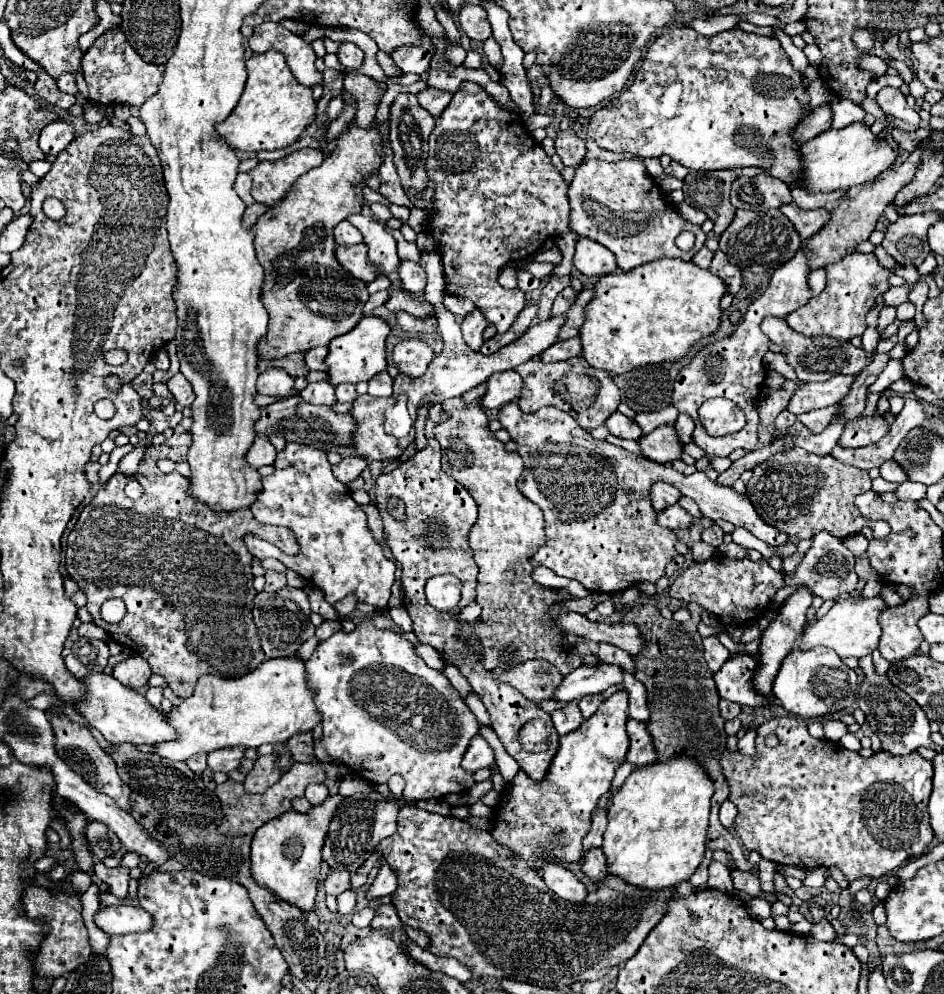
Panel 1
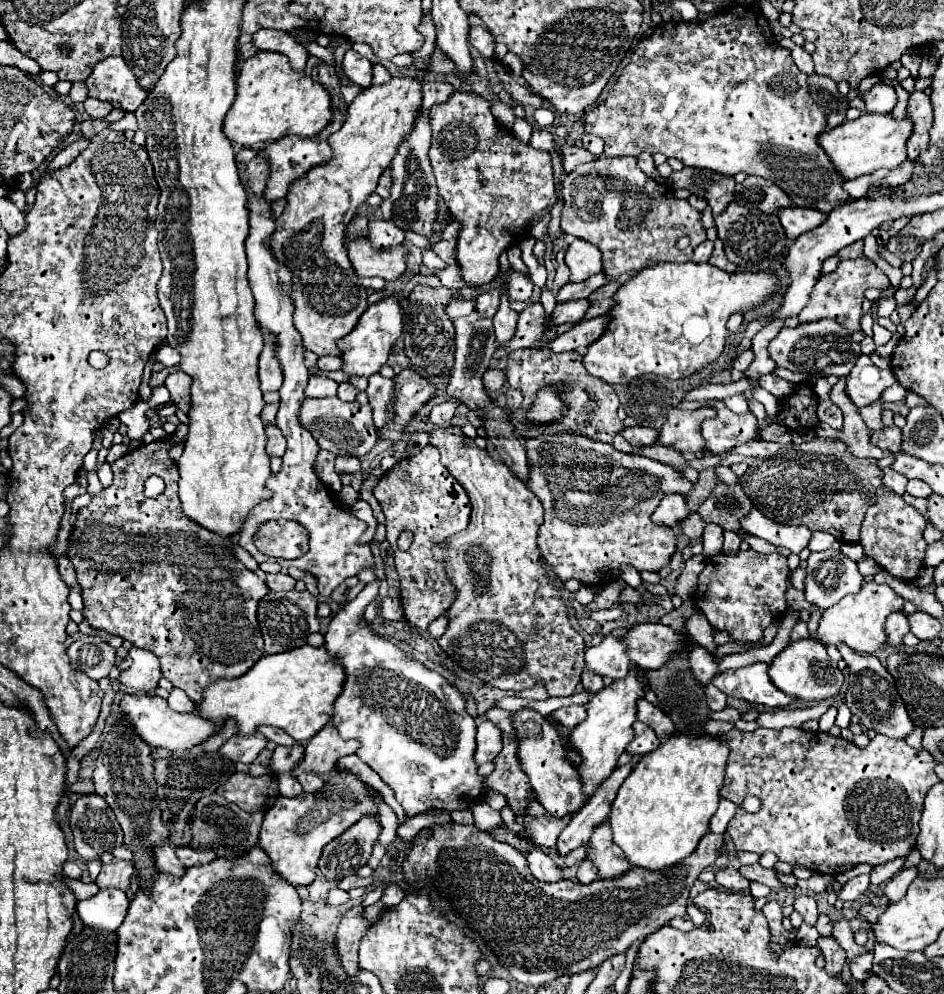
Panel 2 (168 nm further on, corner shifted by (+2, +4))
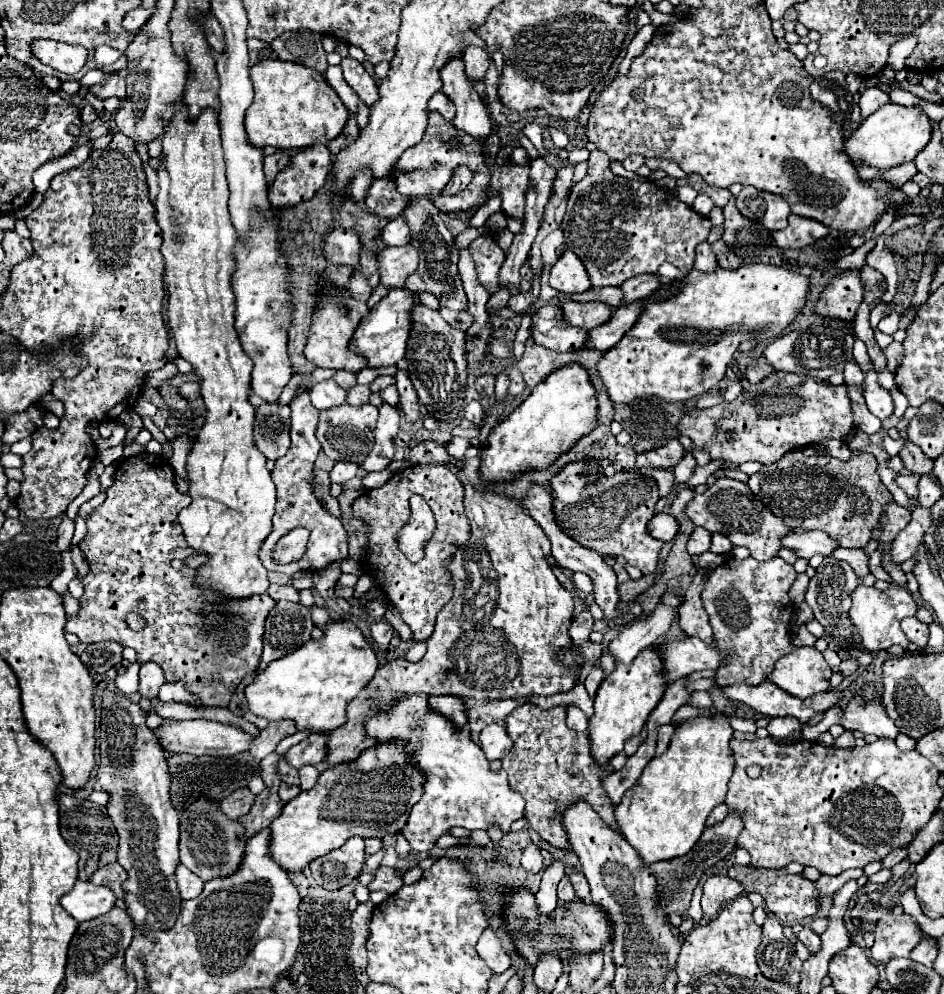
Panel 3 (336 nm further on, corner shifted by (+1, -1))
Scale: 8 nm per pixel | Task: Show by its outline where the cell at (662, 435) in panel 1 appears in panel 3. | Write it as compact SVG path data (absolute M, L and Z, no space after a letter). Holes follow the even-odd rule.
M774 372L766 380L762 380L758 386L750 386L744 390L744 394L734 402L722 402L714 408L706 410L690 410L684 414L678 422L678 432L688 436L692 440L692 450L706 450L712 460L720 462L732 462L732 464L744 464L750 460L756 460L760 464L772 464L788 450L796 450L808 444L818 444L824 438L838 438L842 440L850 428L852 428L852 412L848 404L848 394L844 384L832 386L828 380L812 378L812 376L800 376L790 372ZM734 430L736 438L726 438L726 432Z

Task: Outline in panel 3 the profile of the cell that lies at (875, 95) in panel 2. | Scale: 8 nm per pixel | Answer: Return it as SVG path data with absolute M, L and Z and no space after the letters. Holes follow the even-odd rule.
M866 88L864 92L862 92L862 96L860 96L860 110L862 110L862 118L866 118L866 116L870 116L872 112L876 112L880 106L884 106L884 104L890 104L890 96L884 92L884 90L880 90L880 88Z

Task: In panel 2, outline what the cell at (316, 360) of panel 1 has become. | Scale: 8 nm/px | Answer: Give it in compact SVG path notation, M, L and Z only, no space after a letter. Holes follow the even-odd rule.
M325 355L325 357L319 357L317 365L319 365L319 369L321 369L321 371L337 371L337 369L341 369L343 361L341 361L339 357L333 357L333 355Z

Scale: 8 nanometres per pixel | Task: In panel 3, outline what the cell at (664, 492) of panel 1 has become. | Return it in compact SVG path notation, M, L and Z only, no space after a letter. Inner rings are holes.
M660 512L656 514L650 522L648 522L648 532L658 538L658 540L664 540L664 542L670 542L676 534L678 534L678 520L672 516L672 514L666 514L666 512Z

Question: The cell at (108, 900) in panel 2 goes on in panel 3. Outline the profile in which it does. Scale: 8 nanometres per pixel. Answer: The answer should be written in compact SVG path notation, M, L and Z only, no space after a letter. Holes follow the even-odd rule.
M78 880L62 900L62 908L76 918L76 922L88 922L102 914L108 914L116 906L116 896L104 886Z

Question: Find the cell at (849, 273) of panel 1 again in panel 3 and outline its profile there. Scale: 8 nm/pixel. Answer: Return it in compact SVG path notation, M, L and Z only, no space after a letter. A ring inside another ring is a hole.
M844 270L842 274L830 278L814 304L814 312L850 322L864 300L864 292L866 288L860 278L860 270Z

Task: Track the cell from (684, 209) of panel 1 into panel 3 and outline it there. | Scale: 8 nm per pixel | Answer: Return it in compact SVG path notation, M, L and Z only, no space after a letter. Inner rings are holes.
M698 194L698 198L694 200L692 208L694 208L698 214L706 216L706 214L708 214L708 212L714 208L714 202L712 202L708 196L704 196L704 194Z

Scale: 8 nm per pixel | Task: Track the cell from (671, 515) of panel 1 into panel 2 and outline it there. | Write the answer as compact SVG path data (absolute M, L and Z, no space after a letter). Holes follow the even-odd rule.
M693 513L693 515L689 515L689 517L685 517L685 519L681 521L681 531L683 531L689 539L697 541L697 539L701 539L705 525L707 525L707 523L705 523L703 519L699 519L697 513Z

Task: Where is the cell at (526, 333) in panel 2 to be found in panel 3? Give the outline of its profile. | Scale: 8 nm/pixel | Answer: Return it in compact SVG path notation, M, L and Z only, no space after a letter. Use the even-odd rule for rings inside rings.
M542 304L532 312L532 338L536 344L554 352L572 352L584 346L584 330L564 324L560 316L560 306Z

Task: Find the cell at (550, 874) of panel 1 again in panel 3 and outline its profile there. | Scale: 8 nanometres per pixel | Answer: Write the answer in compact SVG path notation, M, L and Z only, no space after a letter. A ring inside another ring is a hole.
M530 844L524 854L522 854L522 866L528 870L528 872L540 872L542 870L542 854L538 850L536 844Z

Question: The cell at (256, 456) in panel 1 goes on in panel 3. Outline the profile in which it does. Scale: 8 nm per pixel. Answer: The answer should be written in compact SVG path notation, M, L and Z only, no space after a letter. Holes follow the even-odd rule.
M276 402L262 404L256 408L254 436L256 446L268 460L278 460L288 452L290 446L290 408Z

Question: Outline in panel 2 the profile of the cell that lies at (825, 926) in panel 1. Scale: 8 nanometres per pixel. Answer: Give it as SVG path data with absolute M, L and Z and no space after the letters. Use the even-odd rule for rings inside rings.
M819 937L819 949L823 951L825 961L827 961L825 969L833 975L841 975L845 959L847 959L843 947L833 937Z

